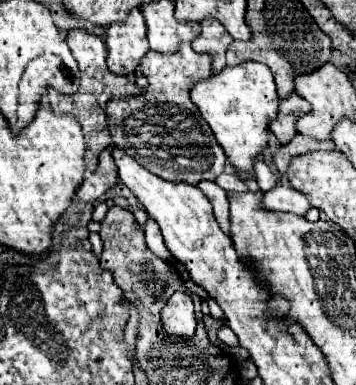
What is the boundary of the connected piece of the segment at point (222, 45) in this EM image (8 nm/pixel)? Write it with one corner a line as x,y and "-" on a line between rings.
206,19
200,25
202,33
192,41
192,49
198,53
208,53
212,57
212,73
220,73
226,67
226,51
234,39
226,35
220,21

